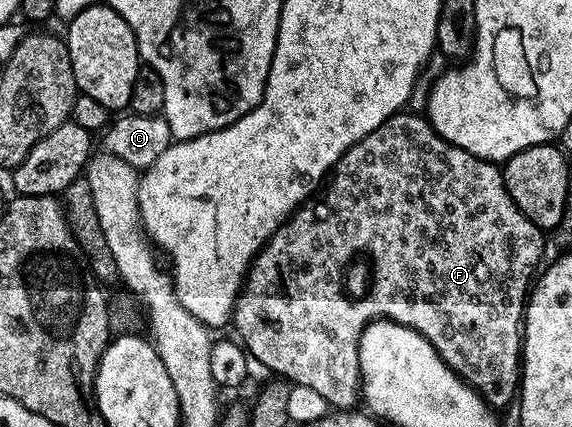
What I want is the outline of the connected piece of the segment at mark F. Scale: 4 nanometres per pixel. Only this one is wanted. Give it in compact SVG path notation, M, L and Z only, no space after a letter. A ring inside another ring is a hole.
M400 110L394 116L377 126L365 138L361 138L344 156L335 163L330 173L331 185L323 192L323 204L316 208L303 206L298 209L264 244L246 273L239 298L235 302L233 325L239 331L241 341L248 357L259 364L264 364L276 377L292 385L309 386L325 398L328 406L335 410L351 410L360 403L361 381L359 379L359 339L373 320L395 320L407 328L417 330L432 346L438 350L439 357L453 369L456 376L462 376L492 408L502 410L511 399L516 399L521 388L521 349L523 347L523 325L525 309L529 299L529 289L533 277L540 267L539 259L543 256L543 236L541 229L513 202L509 190L503 181L503 173L498 163L482 160L447 140L443 140L422 115L414 116L408 110ZM358 252L367 252L371 259L371 289L360 300L346 300L339 279L343 276L343 267Z

